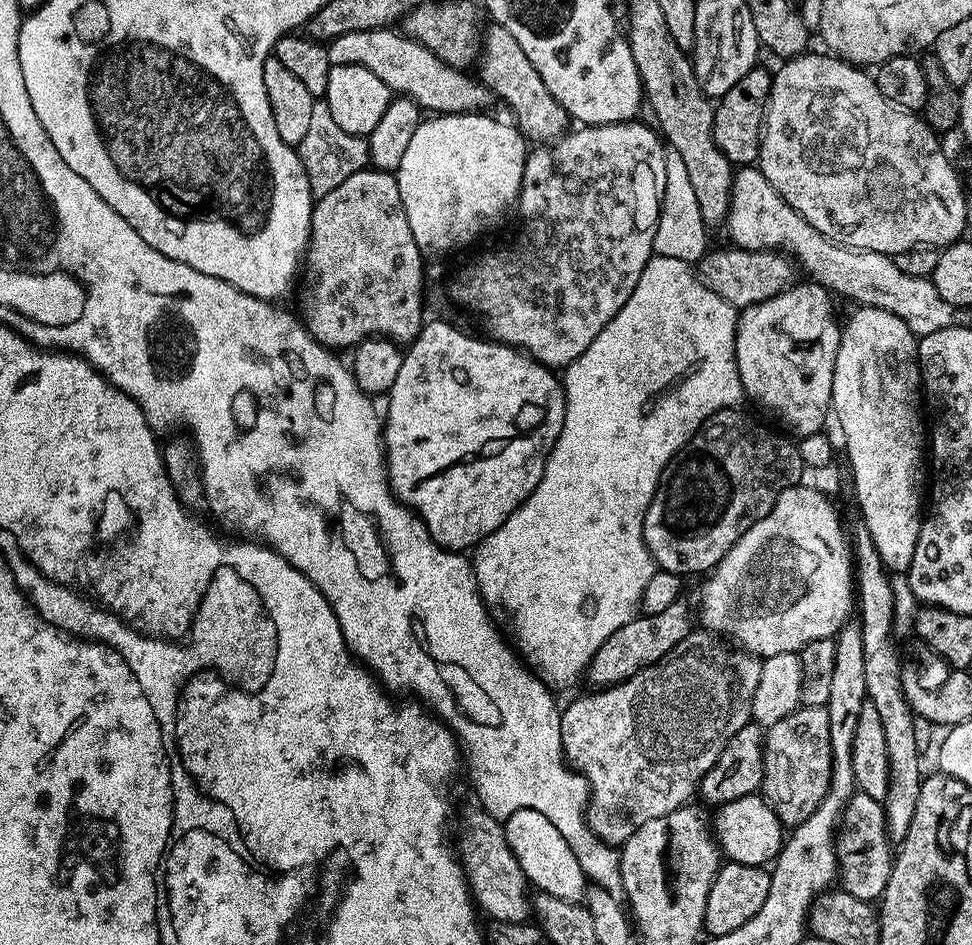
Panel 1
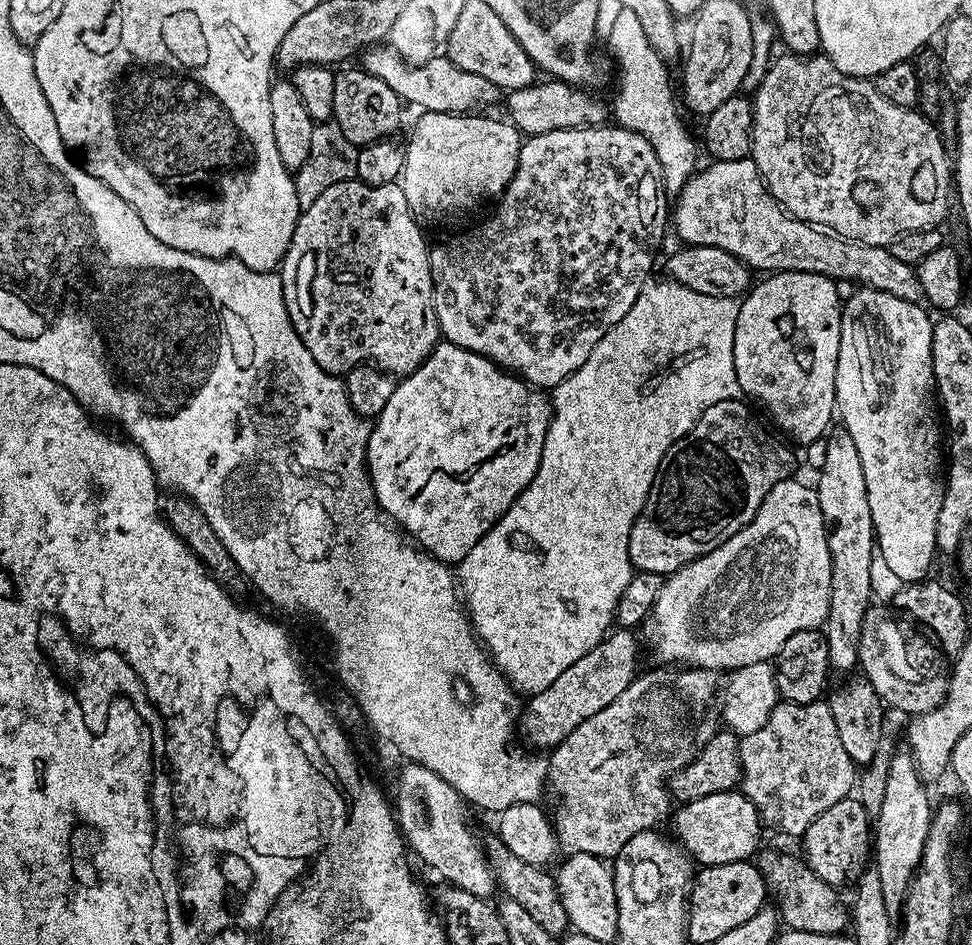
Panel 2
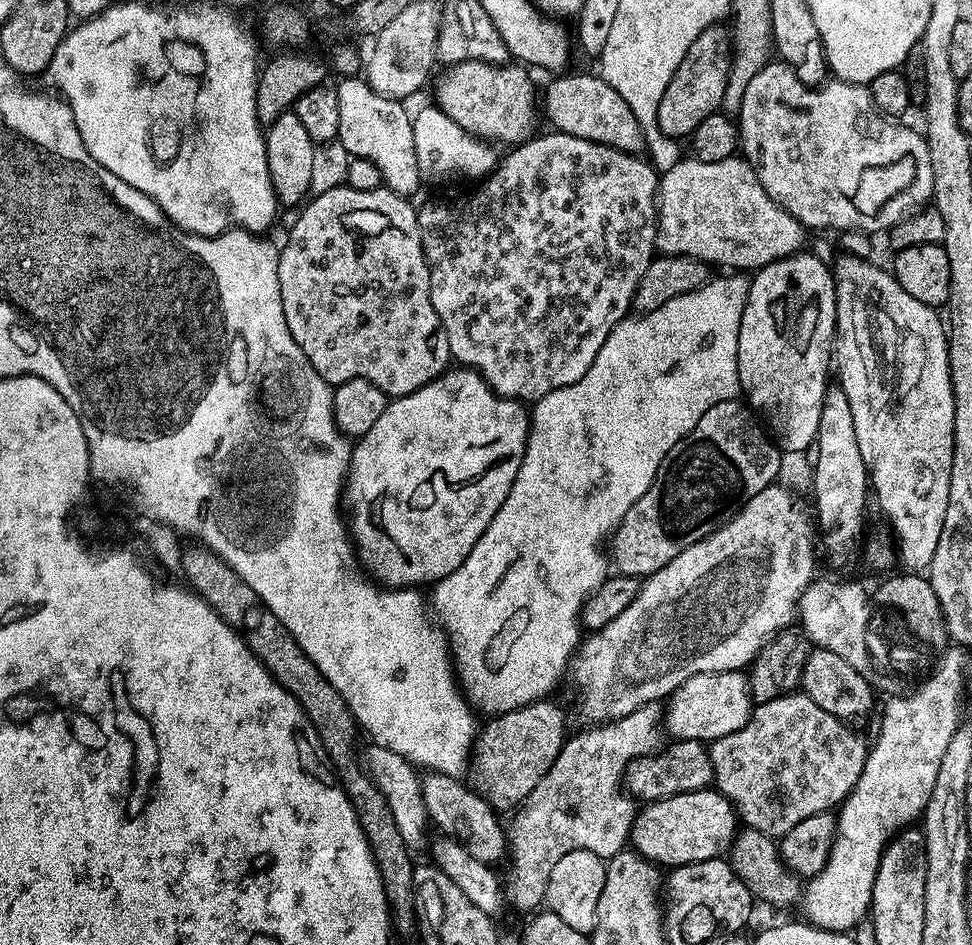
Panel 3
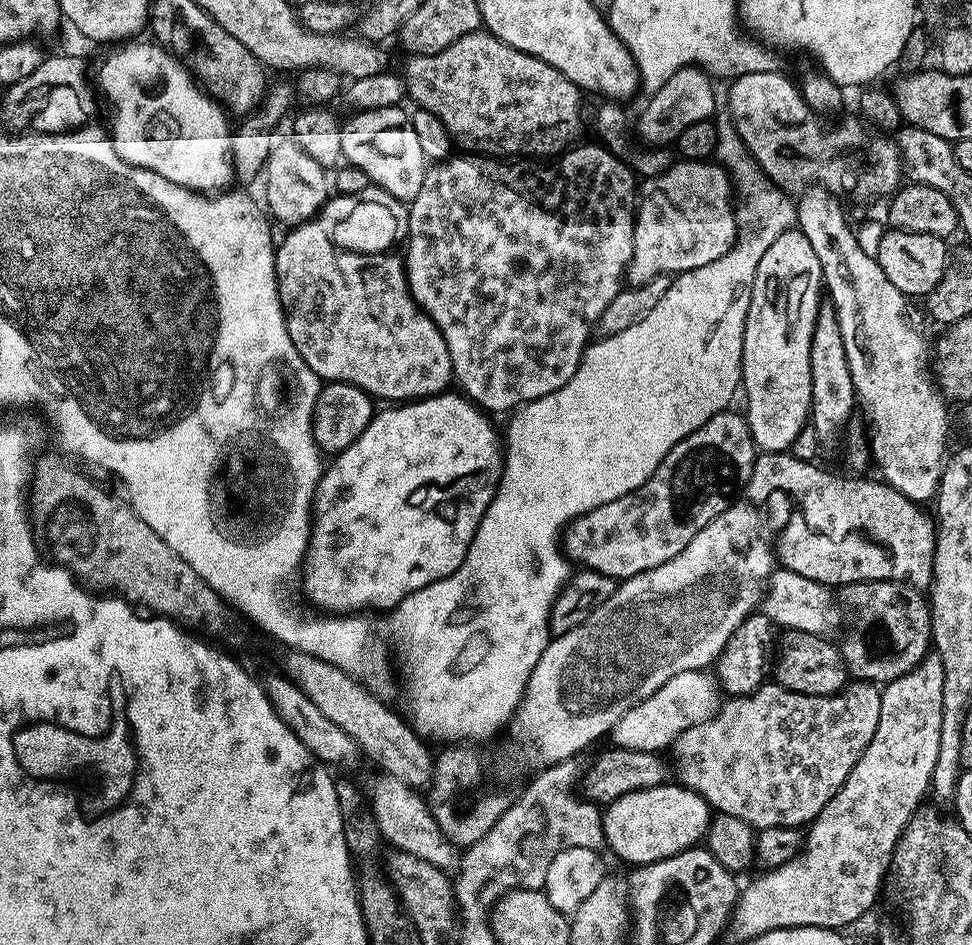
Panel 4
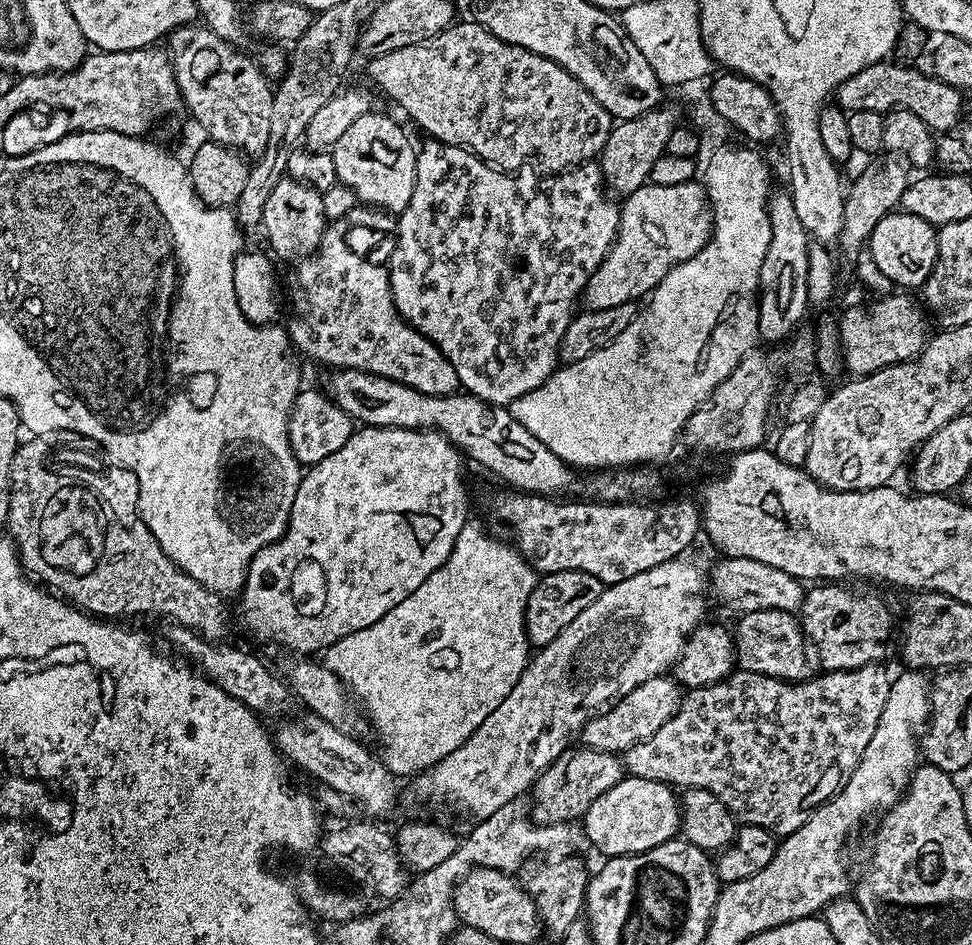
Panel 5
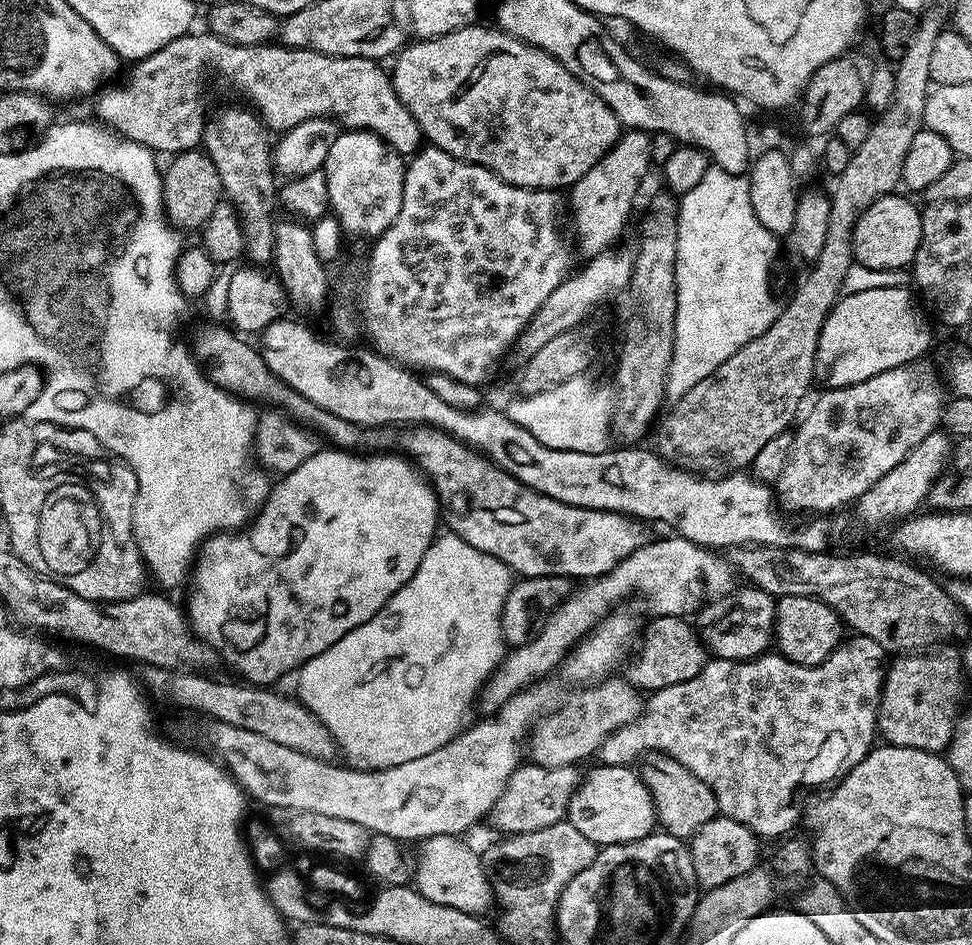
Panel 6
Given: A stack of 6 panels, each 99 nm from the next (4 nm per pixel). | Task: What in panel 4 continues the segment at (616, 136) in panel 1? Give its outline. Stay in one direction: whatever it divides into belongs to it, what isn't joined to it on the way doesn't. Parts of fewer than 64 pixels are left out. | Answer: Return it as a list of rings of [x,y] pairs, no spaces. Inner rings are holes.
[[[585,142],[577,143],[559,158],[553,159],[548,163],[505,162],[500,158],[489,158],[479,154],[459,154],[460,156],[452,154],[449,155],[447,160],[433,163],[431,167],[425,171],[424,177],[422,178],[422,190],[418,190],[418,198],[414,198],[410,201],[410,207],[408,208],[408,234],[406,237],[406,249],[408,248],[408,252],[405,251],[403,253],[404,272],[408,275],[408,289],[410,290],[410,294],[416,300],[416,305],[432,319],[434,326],[438,326],[438,330],[446,338],[446,346],[450,350],[450,362],[452,363],[452,374],[455,383],[457,385],[459,383],[461,384],[459,387],[462,389],[463,395],[467,396],[473,404],[479,406],[481,409],[487,410],[489,413],[511,413],[522,404],[528,404],[531,400],[537,400],[546,394],[550,394],[554,390],[558,390],[562,386],[566,386],[566,382],[570,382],[570,378],[574,378],[574,374],[580,365],[580,360],[584,357],[584,349],[588,347],[590,341],[593,339],[598,318],[602,318],[602,314],[606,308],[610,306],[610,302],[614,302],[616,295],[625,287],[628,264],[632,260],[632,255],[634,254],[634,230],[636,229],[636,206],[638,203],[638,177],[629,165],[625,164],[620,157],[609,152],[607,148],[596,142],[593,142],[593,144],[584,143]]]

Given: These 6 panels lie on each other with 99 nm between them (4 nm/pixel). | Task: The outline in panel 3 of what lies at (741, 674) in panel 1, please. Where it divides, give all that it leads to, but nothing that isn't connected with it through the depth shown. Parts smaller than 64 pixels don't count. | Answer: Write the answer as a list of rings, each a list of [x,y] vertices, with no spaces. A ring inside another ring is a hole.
[[[653,702],[622,718],[588,726],[585,732],[567,737],[550,770],[547,770],[545,777],[520,804],[512,816],[517,815],[512,825],[509,823],[506,828],[506,848],[510,856],[512,852],[512,869],[508,872],[508,882],[506,878],[503,889],[511,907],[513,904],[518,911],[528,913],[539,909],[545,903],[550,872],[558,860],[572,850],[590,850],[603,858],[611,858],[625,851],[632,835],[632,823],[636,820],[638,804],[633,797],[622,791],[624,768],[631,760],[659,752],[662,747],[660,732],[662,736],[662,708],[659,703]]]

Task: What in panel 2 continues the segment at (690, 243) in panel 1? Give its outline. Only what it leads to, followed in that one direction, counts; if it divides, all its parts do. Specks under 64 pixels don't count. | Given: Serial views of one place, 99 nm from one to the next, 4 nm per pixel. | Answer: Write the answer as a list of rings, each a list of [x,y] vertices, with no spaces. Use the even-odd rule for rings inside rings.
[[[620,8],[617,16],[613,18],[612,25],[608,28],[608,48],[612,51],[612,56],[616,59],[616,68],[614,64],[614,80],[616,76],[616,92],[620,97],[614,104],[614,120],[619,127],[630,130],[634,134],[642,134],[646,142],[650,142],[650,150],[654,150],[658,157],[658,179],[662,185],[663,191],[670,194],[669,197],[675,198],[680,195],[682,186],[692,177],[692,173],[697,171],[696,148],[698,152],[698,140],[691,136],[684,129],[684,124],[676,110],[672,98],[672,80],[668,77],[669,65],[646,42],[646,34],[642,34],[642,25],[638,23],[638,17],[634,15],[634,10]]]

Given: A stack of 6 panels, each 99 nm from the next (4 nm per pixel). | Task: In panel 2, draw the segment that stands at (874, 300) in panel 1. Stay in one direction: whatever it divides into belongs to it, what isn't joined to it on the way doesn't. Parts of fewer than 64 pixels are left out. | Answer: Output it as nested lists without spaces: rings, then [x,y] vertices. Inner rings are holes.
[[[752,159],[712,160],[709,165],[709,168],[701,167],[692,173],[680,195],[675,197],[676,209],[670,212],[671,227],[672,224],[676,227],[675,235],[685,245],[718,246],[718,250],[734,254],[749,269],[760,271],[760,274],[822,274],[837,282],[857,280],[857,285],[889,292],[894,298],[913,302],[921,299],[920,283],[913,265],[898,262],[887,246],[879,248],[845,242],[838,235],[790,215],[768,193]]]

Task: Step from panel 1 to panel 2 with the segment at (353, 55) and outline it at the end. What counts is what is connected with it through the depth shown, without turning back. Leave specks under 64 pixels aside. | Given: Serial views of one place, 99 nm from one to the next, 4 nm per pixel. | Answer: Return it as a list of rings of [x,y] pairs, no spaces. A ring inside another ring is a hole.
[[[373,46],[363,50],[362,58],[364,58],[363,71],[369,72],[374,78],[378,78],[382,82],[386,82],[386,86],[390,86],[390,90],[394,90],[394,94],[398,94],[405,105],[413,104],[414,107],[420,108],[416,110],[472,114],[477,110],[487,109],[484,108],[487,104],[498,103],[500,96],[502,96],[501,88],[494,86],[494,82],[486,82],[486,78],[482,78],[482,74],[470,74],[470,70],[462,70],[458,66],[454,66],[454,62],[450,62],[447,55],[444,54],[430,58],[430,62],[425,64],[408,64],[392,48]],[[545,79],[545,84],[533,82],[529,88],[508,92],[508,112],[511,123],[520,129],[525,137],[550,134],[550,130],[563,128],[598,128],[609,119],[610,108],[603,104],[591,91],[573,86],[561,80]]]

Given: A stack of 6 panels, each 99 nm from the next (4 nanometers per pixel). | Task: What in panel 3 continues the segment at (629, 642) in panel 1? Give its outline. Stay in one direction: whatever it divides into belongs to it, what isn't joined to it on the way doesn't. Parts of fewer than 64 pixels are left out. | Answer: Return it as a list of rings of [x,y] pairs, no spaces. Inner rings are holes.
[[[541,698],[536,700],[534,703],[527,704],[525,707],[516,708],[514,711],[508,711],[504,713],[499,713],[494,717],[491,717],[491,720],[485,727],[481,727],[481,730],[477,733],[477,737],[473,743],[473,755],[470,760],[469,767],[469,777],[474,777],[474,782],[472,781],[473,789],[479,792],[481,795],[484,795],[488,804],[491,805],[493,809],[497,812],[503,812],[503,810],[513,811],[516,807],[519,807],[522,804],[526,797],[528,797],[534,790],[535,786],[545,777],[547,770],[550,770],[550,766],[554,764],[554,759],[561,752],[561,748],[564,745],[564,741],[567,739],[568,730],[566,730],[566,714],[563,708],[552,702],[550,698]]]

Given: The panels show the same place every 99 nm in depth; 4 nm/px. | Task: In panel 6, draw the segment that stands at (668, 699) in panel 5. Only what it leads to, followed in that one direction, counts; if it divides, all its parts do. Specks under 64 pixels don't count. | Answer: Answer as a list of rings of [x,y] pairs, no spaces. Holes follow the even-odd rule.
[[[609,678],[601,680],[599,684],[589,684],[581,687],[568,701],[559,707],[541,716],[535,728],[530,733],[530,743],[526,752],[531,763],[541,764],[547,768],[566,766],[567,764],[579,765],[580,760],[588,760],[597,755],[602,742],[614,730],[626,726],[642,711],[642,696],[638,689],[627,678]]]

